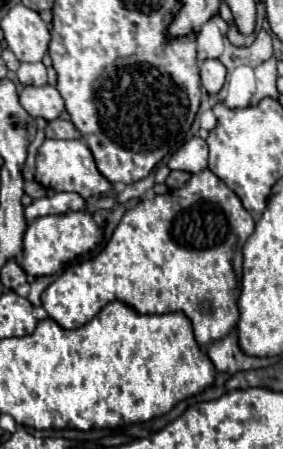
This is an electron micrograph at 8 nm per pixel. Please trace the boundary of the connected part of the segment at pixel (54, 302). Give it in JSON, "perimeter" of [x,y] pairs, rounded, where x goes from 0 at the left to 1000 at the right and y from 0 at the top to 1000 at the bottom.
{"perimeter":[[[728,374],[728,379],[700,383],[700,388],[686,388],[643,419],[629,419],[629,423],[615,423],[615,428],[601,428],[601,432],[580,432],[580,437],[551,437],[537,450],[530,450],[530,445],[509,445],[509,450],[495,450],[481,463],[459,463],[459,468],[438,477],[438,486],[431,486],[431,494],[417,499],[417,508],[403,512],[389,539],[367,548],[367,557],[360,557],[339,575],[325,575],[325,579],[311,579],[311,584],[276,584],[276,588],[240,592],[240,597],[177,633],[177,641],[163,641],[163,646],[148,650],[148,682],[155,682],[155,690],[170,695],[170,708],[198,713],[219,731],[240,731],[240,735],[261,735],[261,731],[297,726],[297,722],[318,717],[382,673],[403,673],[403,668],[424,668],[424,673],[452,677],[452,682],[473,686],[488,699],[650,695],[650,699],[671,708],[671,717],[678,717],[686,753],[693,753],[693,762],[700,762],[707,771],[770,762],[770,757],[784,757],[784,753],[834,726],[834,717],[841,717],[841,682],[834,682],[834,668],[841,668],[841,655],[848,655],[848,641],[841,641],[848,628],[834,624],[834,610],[827,610],[827,601],[820,601],[820,552],[827,552],[841,539],[862,543],[869,530],[890,521],[890,512],[898,512],[898,490],[890,490],[890,481],[862,468],[848,441],[841,441],[770,392],[756,392],[756,388]]]}

